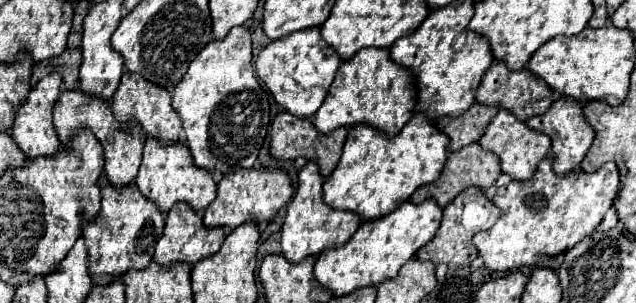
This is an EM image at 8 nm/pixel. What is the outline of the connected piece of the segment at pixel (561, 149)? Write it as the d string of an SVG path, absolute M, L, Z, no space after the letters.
M557 99L547 113L543 115L537 115L537 117L531 117L529 121L525 121L527 127L531 127L533 131L539 131L543 135L549 135L551 137L551 157L553 157L553 171L557 175L565 175L569 171L575 171L581 163L581 159L585 157L591 141L593 141L593 135L595 131L589 127L589 123L585 121L583 117L583 109L581 109L581 103L575 101L575 99Z

